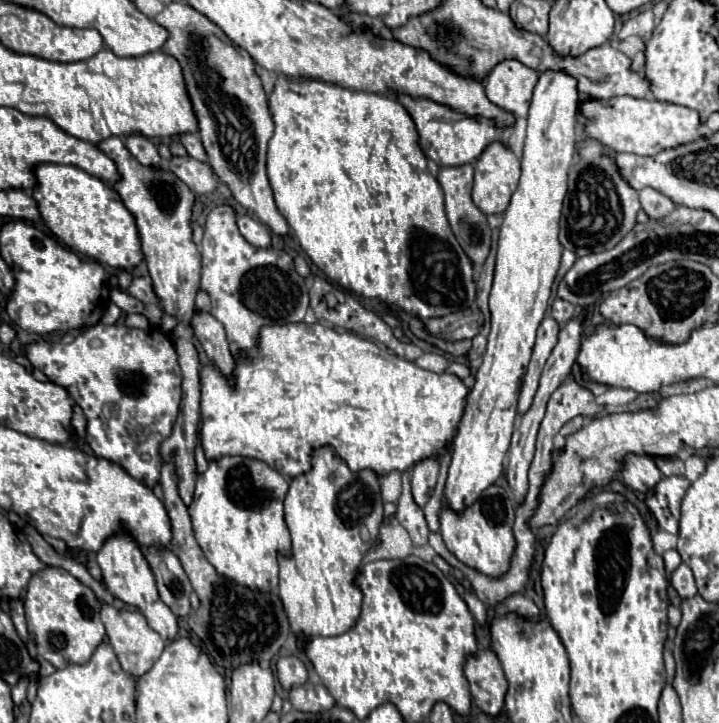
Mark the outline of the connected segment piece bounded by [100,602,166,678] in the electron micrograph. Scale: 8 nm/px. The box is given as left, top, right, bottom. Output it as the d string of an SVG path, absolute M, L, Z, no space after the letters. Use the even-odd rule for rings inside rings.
M100 602L100 620L106 626L106 636L108 642L112 644L122 668L126 672L130 672L134 678L140 678L140 674L144 674L144 670L148 670L148 666L152 666L152 662L156 662L156 658L160 658L166 642L160 638L160 634L156 634L148 624L146 618L140 612L128 612L124 608L114 608L112 604Z

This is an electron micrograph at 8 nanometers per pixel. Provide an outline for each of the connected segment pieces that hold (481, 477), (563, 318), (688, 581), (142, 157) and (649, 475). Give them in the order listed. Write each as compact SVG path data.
M546 70L540 74L538 84L534 88L534 96L530 102L528 114L528 136L524 144L522 156L522 176L518 182L518 190L512 194L512 200L504 212L504 224L500 228L498 254L496 254L496 274L490 290L490 314L492 328L488 336L488 348L482 356L482 364L474 376L474 386L468 392L464 416L458 422L456 436L452 440L452 464L448 470L444 500L452 510L464 510L470 506L482 490L492 486L500 474L504 472L504 454L510 448L510 436L514 430L516 418L516 402L522 386L522 378L526 374L532 346L536 340L536 330L544 318L548 308L550 290L560 266L562 246L558 242L558 220L562 210L562 200L566 196L566 178L568 170L574 162L576 150L576 116L580 110L578 82L570 74L562 70Z
M558 298L558 300L552 304L552 318L554 318L556 322L568 322L568 320L574 318L574 316L576 316L576 306L572 306L570 302Z
M680 564L672 576L670 576L670 584L674 586L674 590L680 594L680 598L692 598L696 596L696 584L694 584L694 576L692 570L686 564Z
M130 134L124 140L126 148L132 152L132 156L144 164L144 166L154 166L154 168L162 168L162 158L156 150L156 146L142 134Z
M628 454L622 462L620 474L624 484L628 484L638 492L652 490L652 486L656 486L656 482L662 478L654 460L650 456L640 456L640 454Z

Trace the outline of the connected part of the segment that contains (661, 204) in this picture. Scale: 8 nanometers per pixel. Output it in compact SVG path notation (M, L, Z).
M654 188L640 190L640 204L642 204L642 210L650 218L664 218L664 214L670 214L676 206L668 196L664 196L662 192L658 192Z

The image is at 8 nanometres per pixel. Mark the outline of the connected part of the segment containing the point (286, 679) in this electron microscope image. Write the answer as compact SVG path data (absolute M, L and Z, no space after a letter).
M282 656L276 664L276 674L278 674L282 688L300 686L308 680L308 670L306 670L304 662L296 656Z

